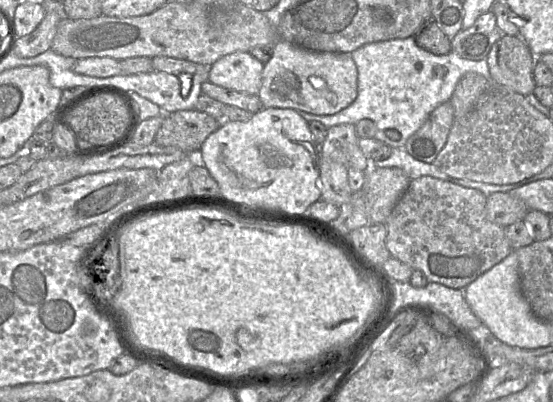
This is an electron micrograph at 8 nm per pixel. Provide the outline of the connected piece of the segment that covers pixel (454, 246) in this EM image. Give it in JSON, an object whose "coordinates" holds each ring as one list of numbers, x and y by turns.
{"coordinates":[[434,177,411,180,385,222,391,257,421,271,428,282,464,290,513,250,504,227,488,219,486,200,487,196,477,189]]}

